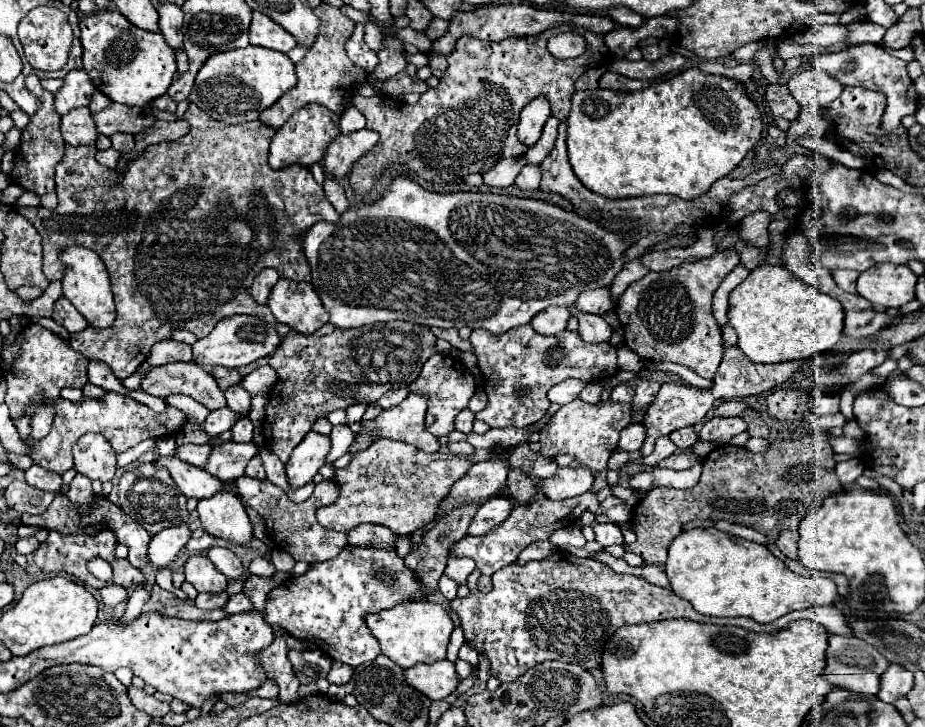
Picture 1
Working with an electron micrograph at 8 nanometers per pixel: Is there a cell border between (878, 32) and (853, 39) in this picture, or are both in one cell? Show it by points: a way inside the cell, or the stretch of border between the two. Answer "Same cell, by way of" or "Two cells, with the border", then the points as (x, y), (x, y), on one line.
Same cell, by way of (865, 38)

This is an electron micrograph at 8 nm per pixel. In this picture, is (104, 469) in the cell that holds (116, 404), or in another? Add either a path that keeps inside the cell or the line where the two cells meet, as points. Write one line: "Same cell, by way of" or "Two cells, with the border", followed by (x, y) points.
Two cells, with the border (73, 467), (73, 446), (80, 437), (87, 434), (103, 435), (110, 442), (114, 453), (117, 454)

